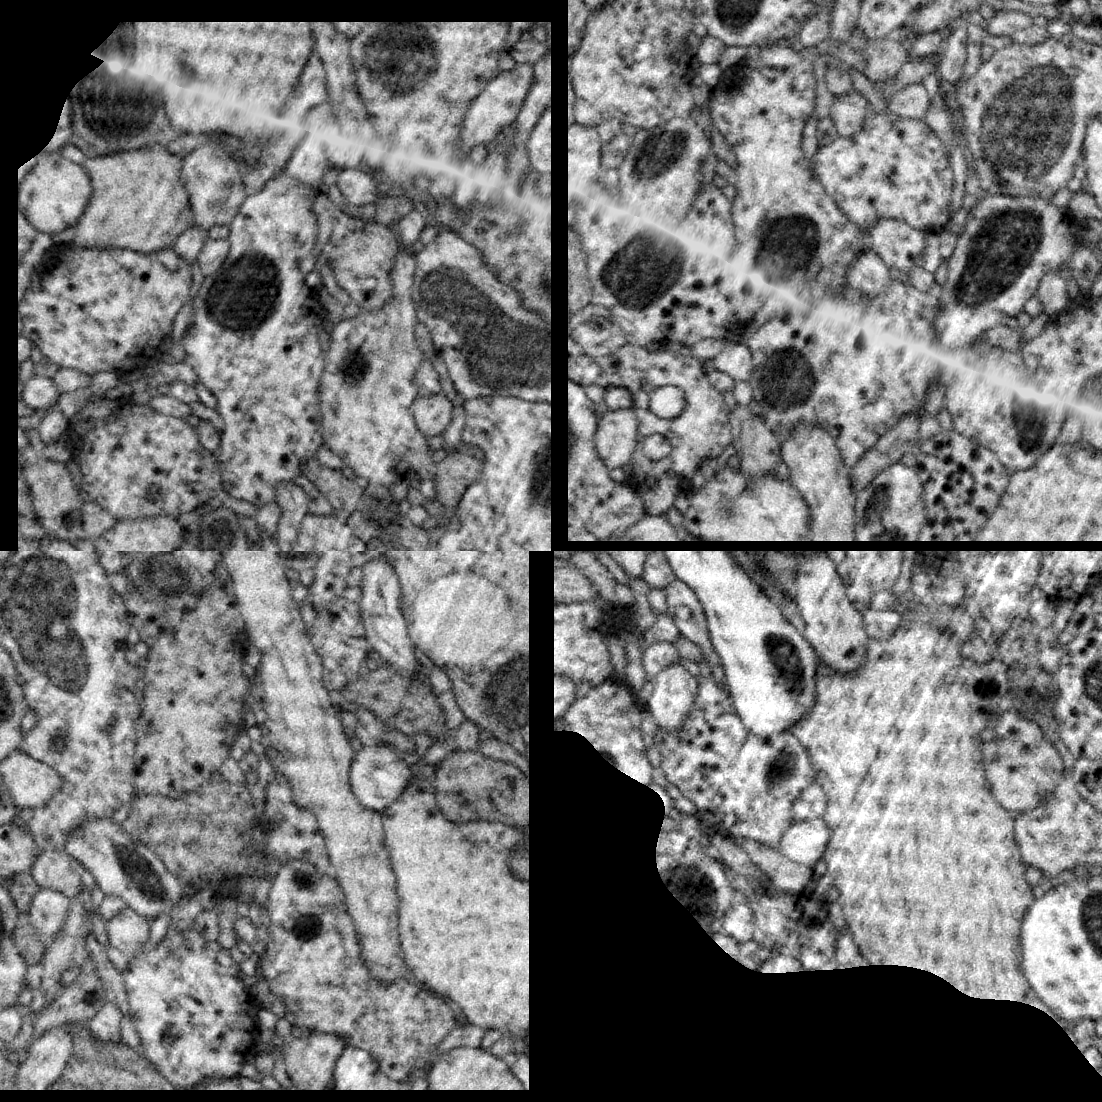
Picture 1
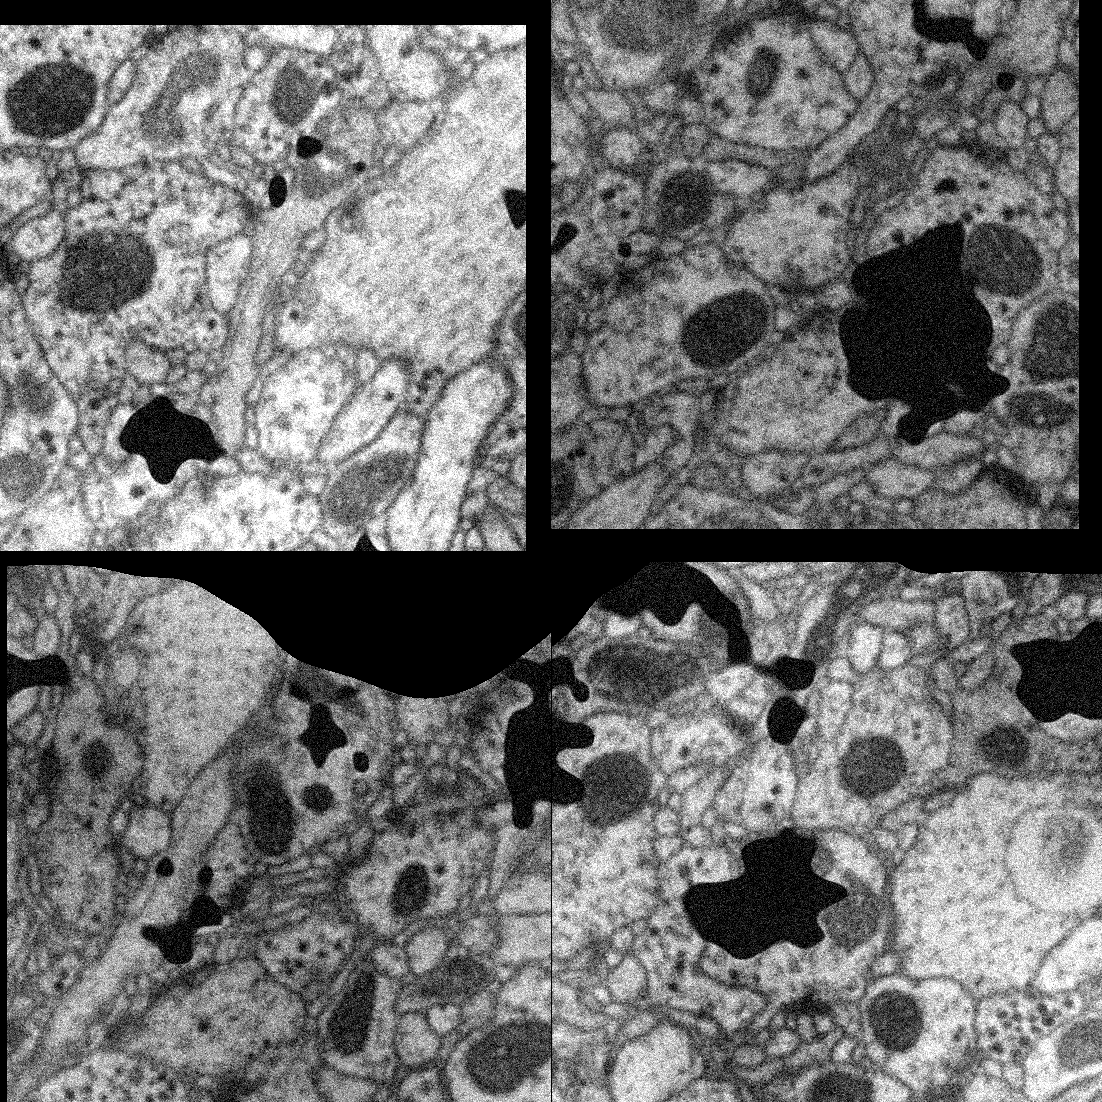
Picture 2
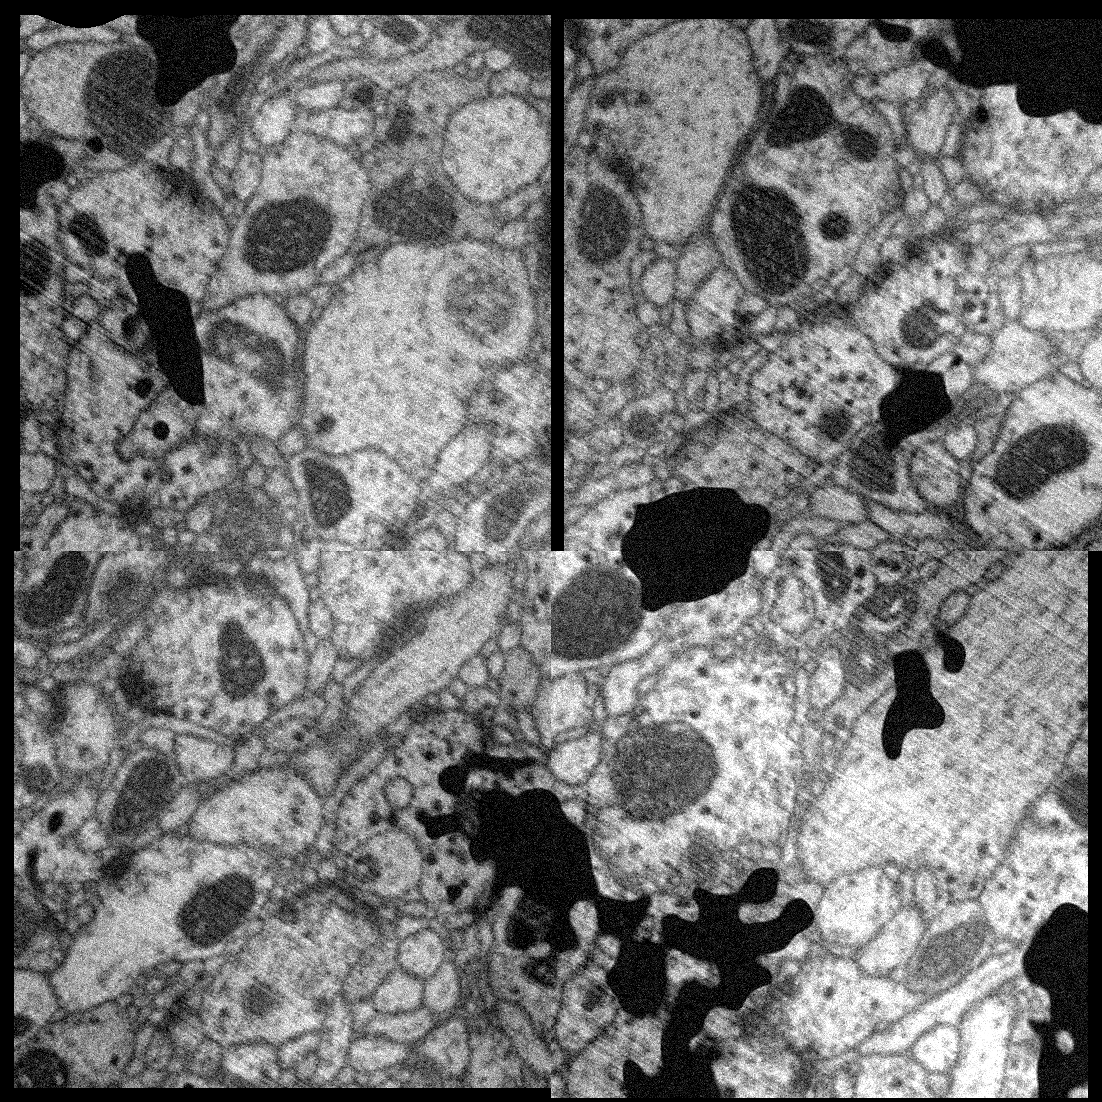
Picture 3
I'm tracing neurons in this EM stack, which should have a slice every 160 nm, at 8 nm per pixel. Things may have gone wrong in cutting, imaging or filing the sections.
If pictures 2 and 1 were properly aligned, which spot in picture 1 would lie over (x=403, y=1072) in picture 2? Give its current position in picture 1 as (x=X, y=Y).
(x=28, y=839)

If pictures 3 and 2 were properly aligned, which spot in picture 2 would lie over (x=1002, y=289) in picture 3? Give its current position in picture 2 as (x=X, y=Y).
(x=492, y=871)

